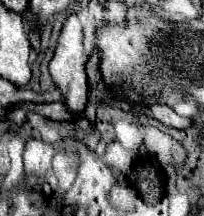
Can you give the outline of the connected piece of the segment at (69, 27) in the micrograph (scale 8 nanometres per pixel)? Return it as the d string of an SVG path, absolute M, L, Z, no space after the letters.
M69 16L63 24L55 56L49 62L49 72L67 110L75 116L83 114L87 106L87 54L83 48L83 26L77 16Z

